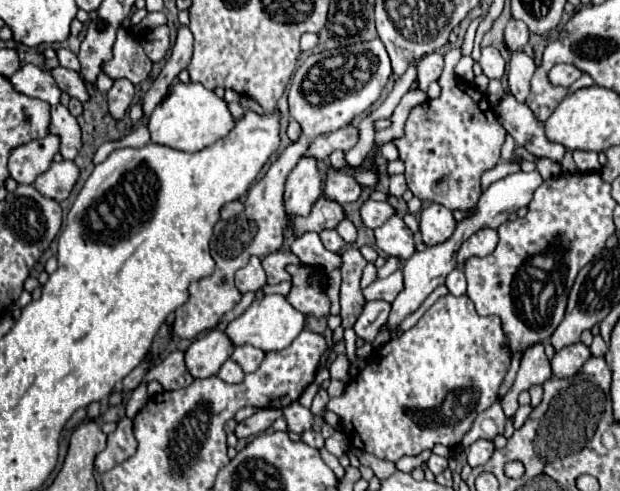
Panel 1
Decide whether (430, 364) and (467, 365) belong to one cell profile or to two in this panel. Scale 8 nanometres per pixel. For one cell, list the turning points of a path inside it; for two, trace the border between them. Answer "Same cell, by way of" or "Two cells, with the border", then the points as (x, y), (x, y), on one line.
Same cell, by way of (450, 365)

